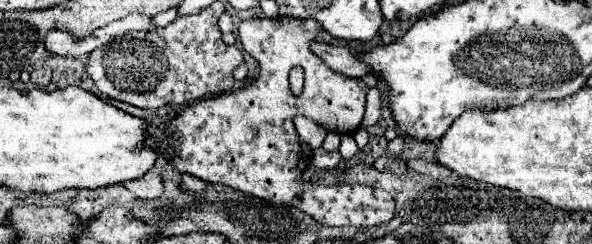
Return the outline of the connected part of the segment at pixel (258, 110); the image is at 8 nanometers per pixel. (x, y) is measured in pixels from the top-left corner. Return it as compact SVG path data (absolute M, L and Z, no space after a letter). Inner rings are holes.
M277 16L277 18L247 18L239 24L239 40L243 44L243 48L259 62L259 76L255 82L235 90L235 92L227 92L227 94L219 94L219 96L213 96L213 98L201 98L201 100L195 100L191 102L167 128L167 134L175 140L175 146L173 146L173 158L171 158L171 164L181 172L189 172L205 182L211 182L211 184L223 184L223 186L231 186L235 190L241 190L245 194L253 194L257 198L265 198L273 204L291 204L291 206L297 206L301 208L303 212L307 212L309 216L313 216L319 224L325 224L325 226L357 226L357 228L371 228L371 226L381 226L381 224L387 224L391 218L393 218L393 212L395 212L395 202L391 198L391 194L387 194L385 190L379 190L379 188L371 188L371 186L363 186L363 184L338 184L331 186L317 185L315 183L303 183L303 170L305 170L305 159L310 157L312 153L306 151L306 144L297 136L297 130L295 130L295 124L293 124L293 118L295 116L307 116L311 118L313 122L317 122L319 126L323 126L325 130L329 132L339 132L339 134L351 134L355 132L361 122L363 122L363 116L365 116L365 96L367 96L367 90L369 86L361 80L361 78L343 78L343 74L335 74L335 70L327 70L327 64L317 56L317 54L311 54L311 42L315 42L315 32L321 32L323 28L319 26L319 22L315 20L303 20L303 18L283 18L283 16ZM295 64L301 64L305 68L305 86L303 86L303 92L301 96L295 96L289 88L289 70L295 66Z

